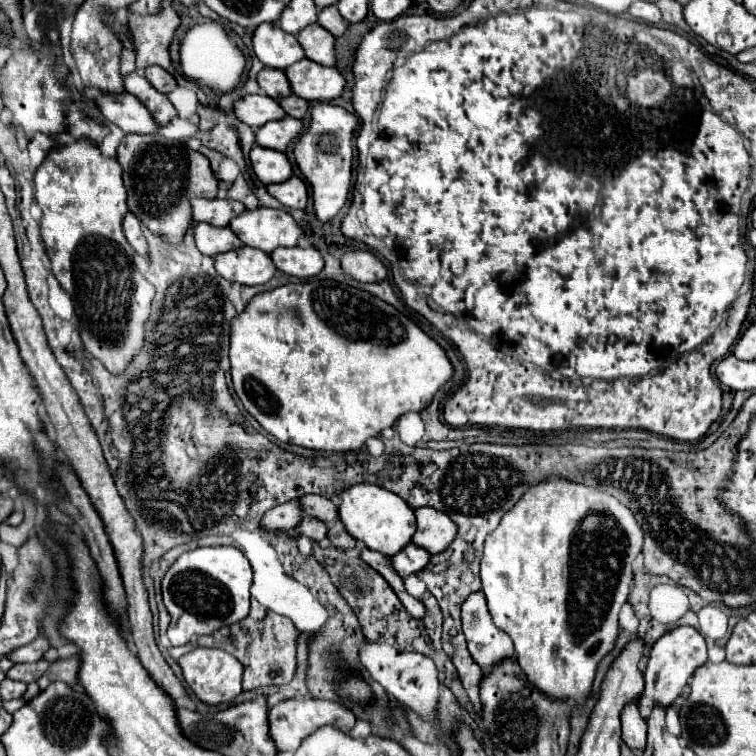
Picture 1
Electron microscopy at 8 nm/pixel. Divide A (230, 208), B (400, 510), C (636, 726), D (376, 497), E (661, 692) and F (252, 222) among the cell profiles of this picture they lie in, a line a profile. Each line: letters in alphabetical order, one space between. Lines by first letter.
A
B D
C
E
F

